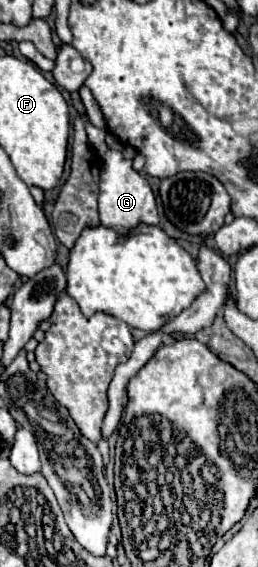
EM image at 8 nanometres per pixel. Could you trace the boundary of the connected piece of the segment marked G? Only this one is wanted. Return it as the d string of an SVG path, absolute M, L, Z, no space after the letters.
M111 151L103 155L101 165L101 183L99 183L99 215L101 223L107 227L115 227L119 233L127 233L137 223L157 225L159 213L157 213L157 201L149 187L149 181L133 169L131 159L125 159L121 151Z

